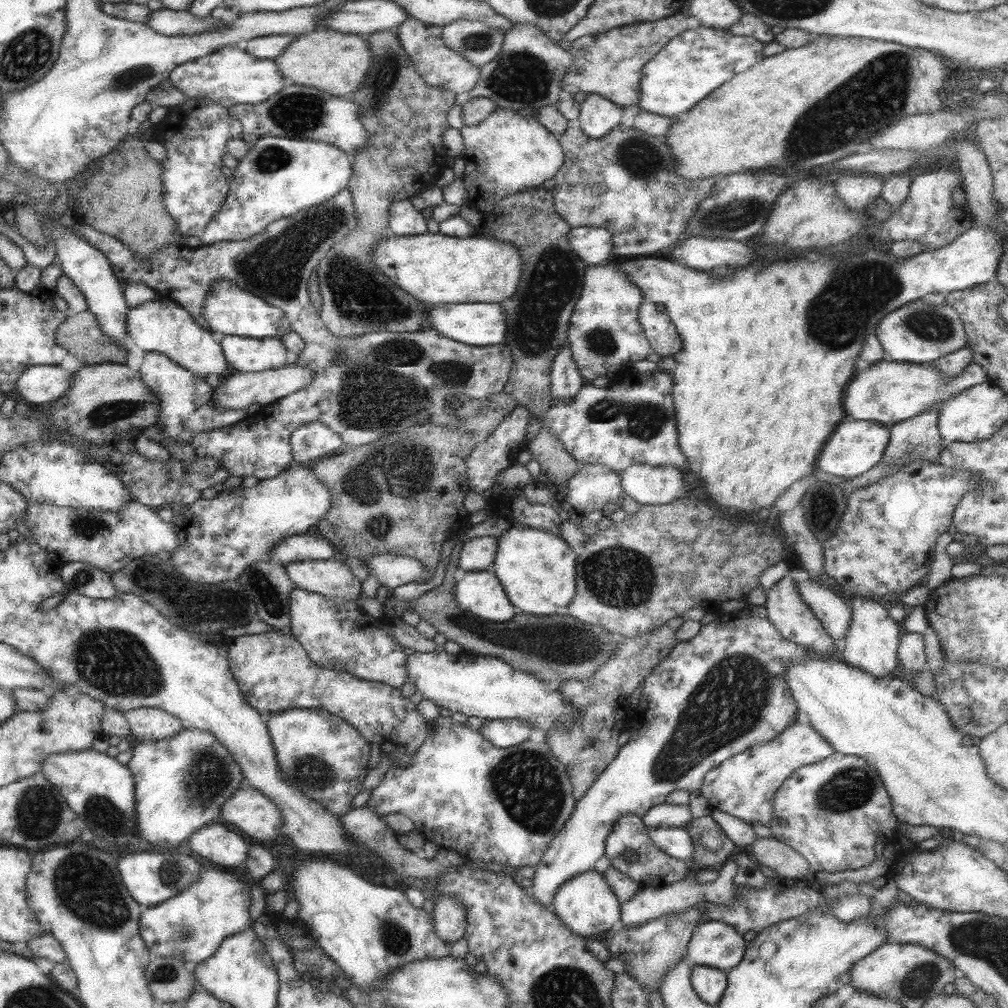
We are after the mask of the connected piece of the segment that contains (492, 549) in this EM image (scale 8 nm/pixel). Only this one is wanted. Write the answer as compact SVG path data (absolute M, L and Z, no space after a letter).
M474 537L466 540L463 545L458 566L465 572L486 571L494 562L498 545L496 537Z

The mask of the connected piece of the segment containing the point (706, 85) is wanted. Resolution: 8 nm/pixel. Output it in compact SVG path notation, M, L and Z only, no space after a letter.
M692 24L688 30L669 40L642 68L638 108L670 118L682 116L734 75L764 59L764 45L756 38L735 35L728 29Z

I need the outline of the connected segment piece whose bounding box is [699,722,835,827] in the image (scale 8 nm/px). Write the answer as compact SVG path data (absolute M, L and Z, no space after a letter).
M798 722L792 723L767 744L748 747L741 754L736 754L724 760L720 766L710 770L703 779L699 793L706 798L711 809L730 814L749 825L762 824L762 826L768 827L772 823L775 814L774 796L776 796L776 792L782 787L782 784L788 778L791 778L796 770L803 768L803 766L815 765L816 762L821 762L832 754L835 754L832 746L825 742L825 738L816 732L812 726Z

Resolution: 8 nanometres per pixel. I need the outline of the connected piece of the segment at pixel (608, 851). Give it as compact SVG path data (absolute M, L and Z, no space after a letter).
M627 815L616 820L610 834L606 836L604 855L608 857L614 868L622 872L621 874L642 887L664 887L683 880L692 873L688 863L668 856L666 852L662 852L660 848L652 844L643 818L635 815Z

